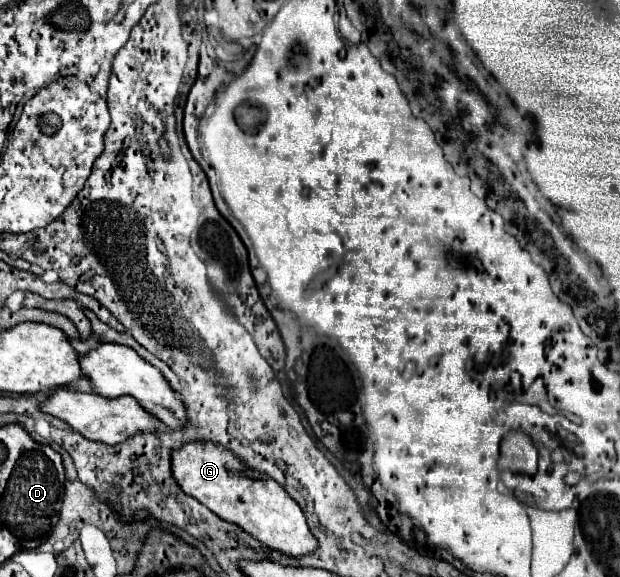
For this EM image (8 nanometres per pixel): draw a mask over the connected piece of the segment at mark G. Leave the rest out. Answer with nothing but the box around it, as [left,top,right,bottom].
[172,443,318,557]

